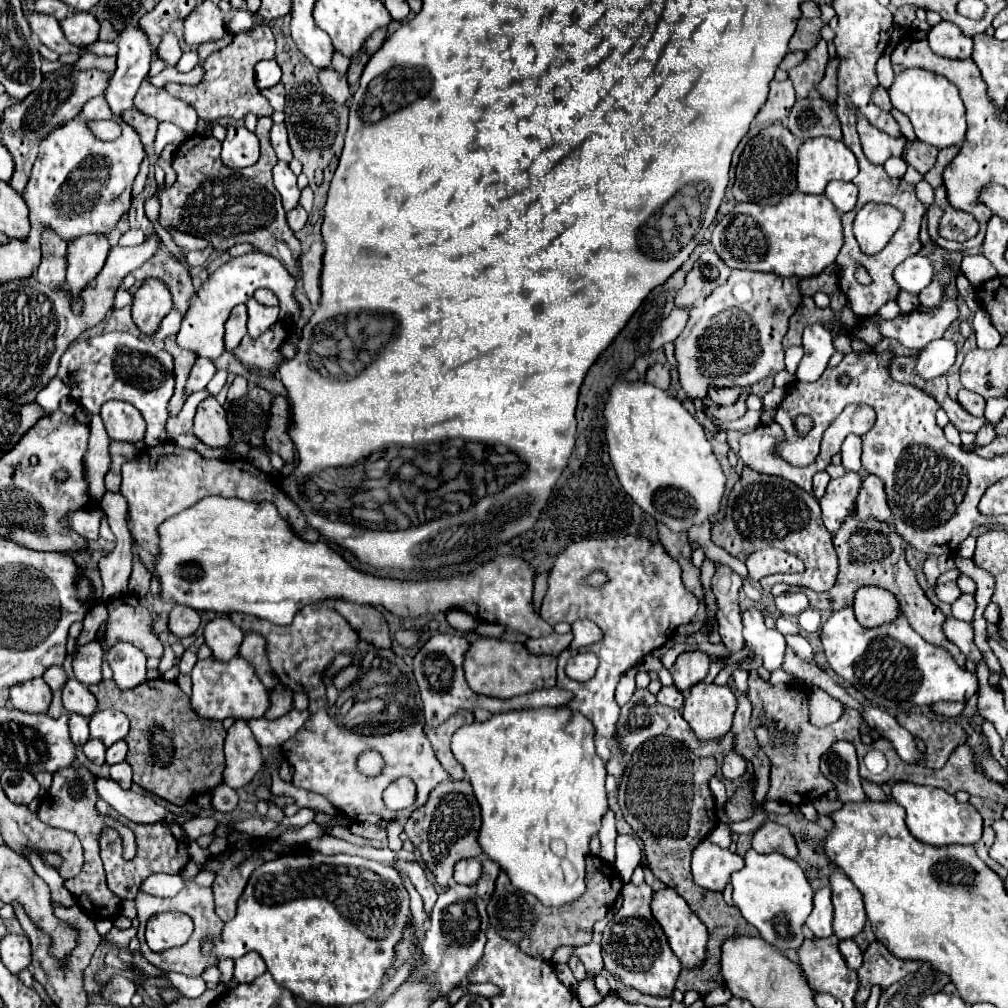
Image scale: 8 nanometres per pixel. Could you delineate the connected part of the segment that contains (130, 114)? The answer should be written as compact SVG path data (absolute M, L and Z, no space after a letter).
M129 108L129 110L123 112L123 120L125 120L127 124L131 124L131 126L139 132L143 146L153 144L153 140L155 140L155 132L157 132L157 124L159 124L155 118L145 116L145 114L139 112L137 108Z

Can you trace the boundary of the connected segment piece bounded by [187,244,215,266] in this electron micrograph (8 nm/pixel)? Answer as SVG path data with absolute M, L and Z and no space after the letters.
M209 244L205 250L193 250L193 252L187 252L187 262L189 262L189 266L203 266L205 260L211 256L213 250L215 250L215 248Z

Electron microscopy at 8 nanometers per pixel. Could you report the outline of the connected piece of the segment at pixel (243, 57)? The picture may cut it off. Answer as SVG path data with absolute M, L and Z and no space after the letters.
M253 26L253 32L249 34L237 34L233 42L217 52L213 52L201 66L205 70L203 80L197 86L187 86L177 83L169 83L164 86L169 94L175 98L185 100L195 108L199 118L211 122L217 118L245 118L247 112L253 112L255 116L271 116L273 108L269 106L267 98L259 94L259 88L255 86L255 64L259 60L271 60L275 58L275 38L269 26Z

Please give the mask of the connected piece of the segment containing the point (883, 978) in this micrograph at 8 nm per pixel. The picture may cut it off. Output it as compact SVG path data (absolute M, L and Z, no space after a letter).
M873 942L863 952L863 964L857 970L859 976L859 992L855 994L855 1002L861 1004L869 998L869 990L873 984L879 984L883 990L891 984L899 982L907 972L915 972L921 962L917 960L899 960L897 956L885 954L881 942Z

